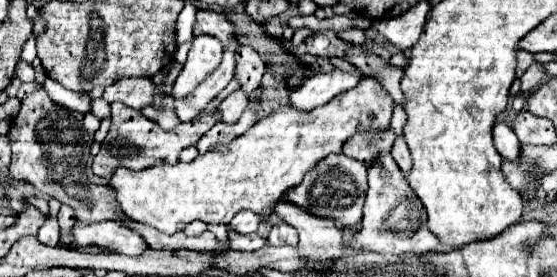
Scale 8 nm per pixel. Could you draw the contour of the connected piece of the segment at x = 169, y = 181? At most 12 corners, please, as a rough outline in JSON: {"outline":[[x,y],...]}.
{"outline":[[373,77],[329,103],[279,105],[191,163],[117,167],[129,221],[265,219],[359,129],[387,129]]}

